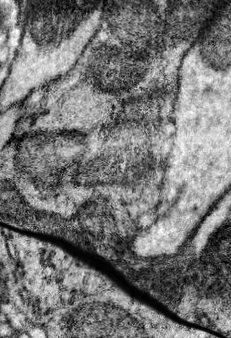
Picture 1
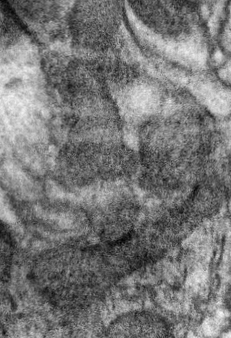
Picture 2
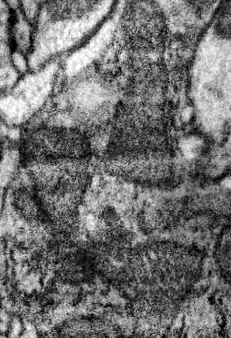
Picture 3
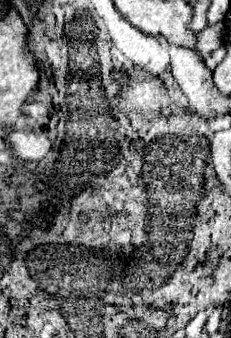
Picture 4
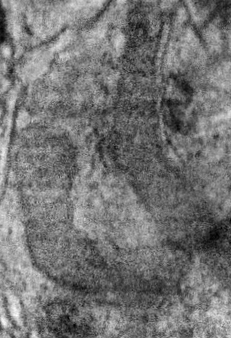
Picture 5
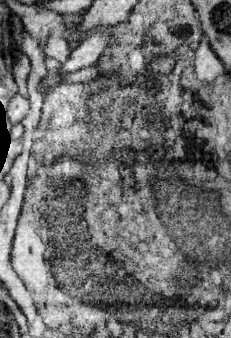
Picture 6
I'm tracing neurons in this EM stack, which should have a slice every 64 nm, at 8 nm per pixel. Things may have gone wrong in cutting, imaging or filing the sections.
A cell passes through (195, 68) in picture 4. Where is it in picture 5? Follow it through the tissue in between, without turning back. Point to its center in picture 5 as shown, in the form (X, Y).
(34, 66)

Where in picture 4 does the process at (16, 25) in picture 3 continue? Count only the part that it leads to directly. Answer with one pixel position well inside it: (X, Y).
(210, 39)

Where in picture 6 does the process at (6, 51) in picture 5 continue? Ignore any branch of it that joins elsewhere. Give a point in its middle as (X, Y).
(22, 66)

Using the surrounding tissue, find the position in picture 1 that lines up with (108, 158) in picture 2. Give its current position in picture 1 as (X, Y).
(116, 167)

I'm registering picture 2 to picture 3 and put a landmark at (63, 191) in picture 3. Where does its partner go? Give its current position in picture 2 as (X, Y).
(166, 187)

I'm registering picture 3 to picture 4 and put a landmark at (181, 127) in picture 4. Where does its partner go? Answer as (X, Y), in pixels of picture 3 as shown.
(49, 129)

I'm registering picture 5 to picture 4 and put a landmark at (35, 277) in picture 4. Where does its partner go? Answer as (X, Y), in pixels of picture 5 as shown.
(181, 279)

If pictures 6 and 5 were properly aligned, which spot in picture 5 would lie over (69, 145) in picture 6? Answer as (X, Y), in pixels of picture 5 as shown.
(51, 126)

